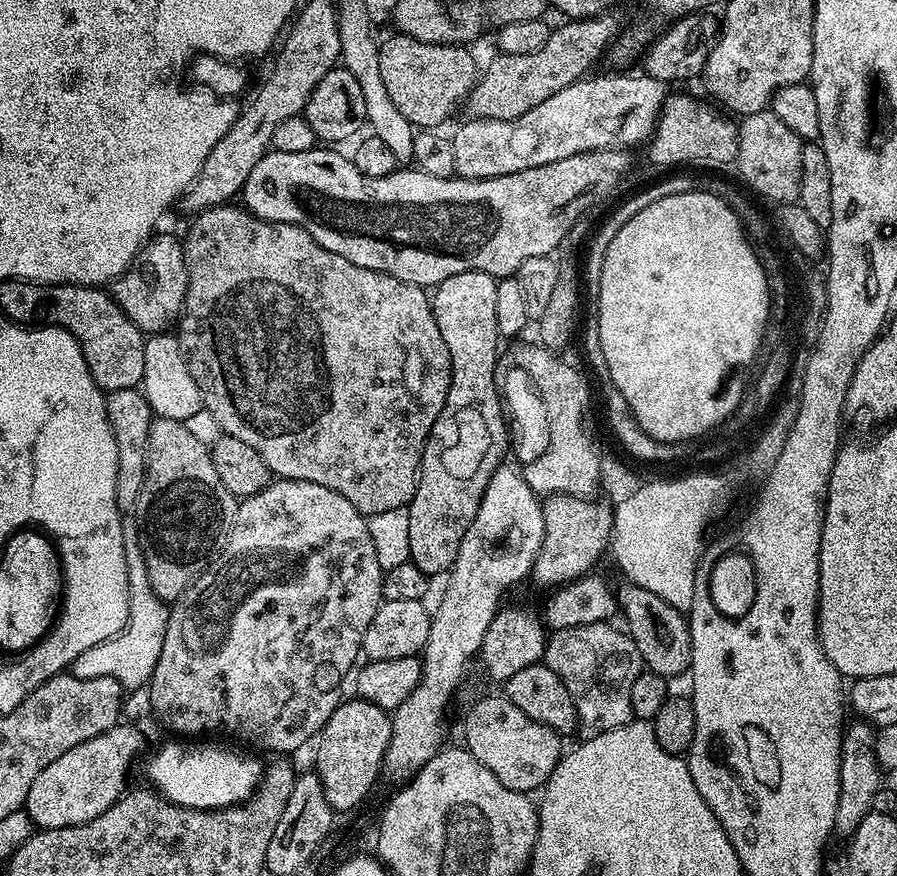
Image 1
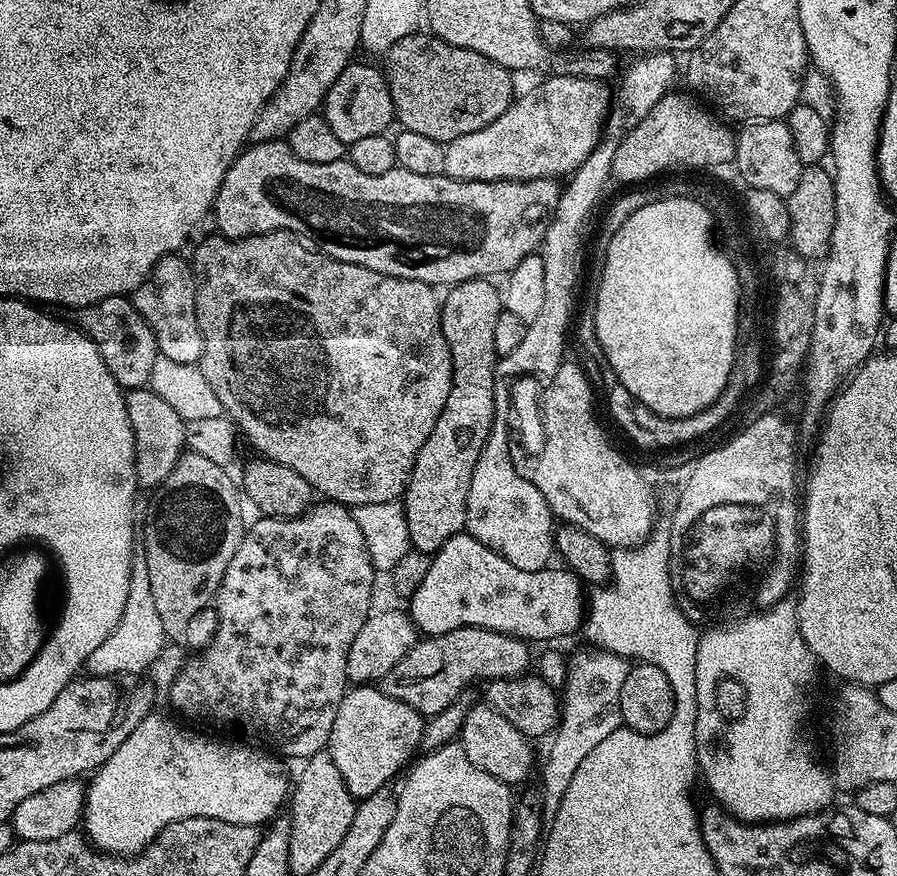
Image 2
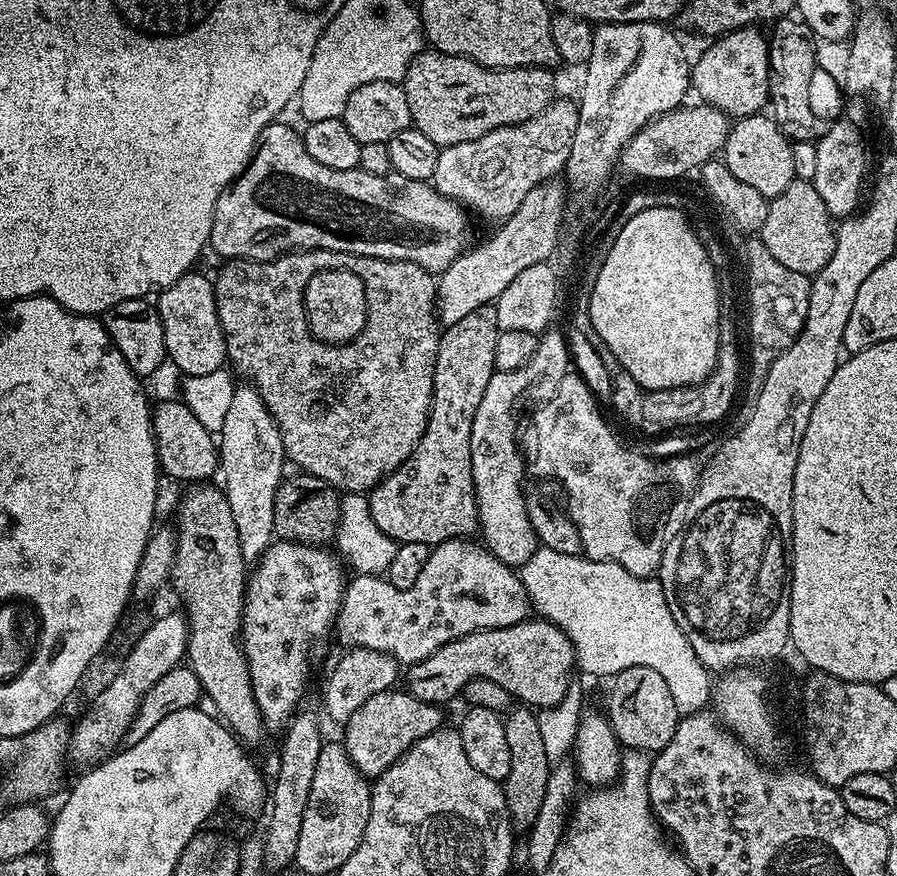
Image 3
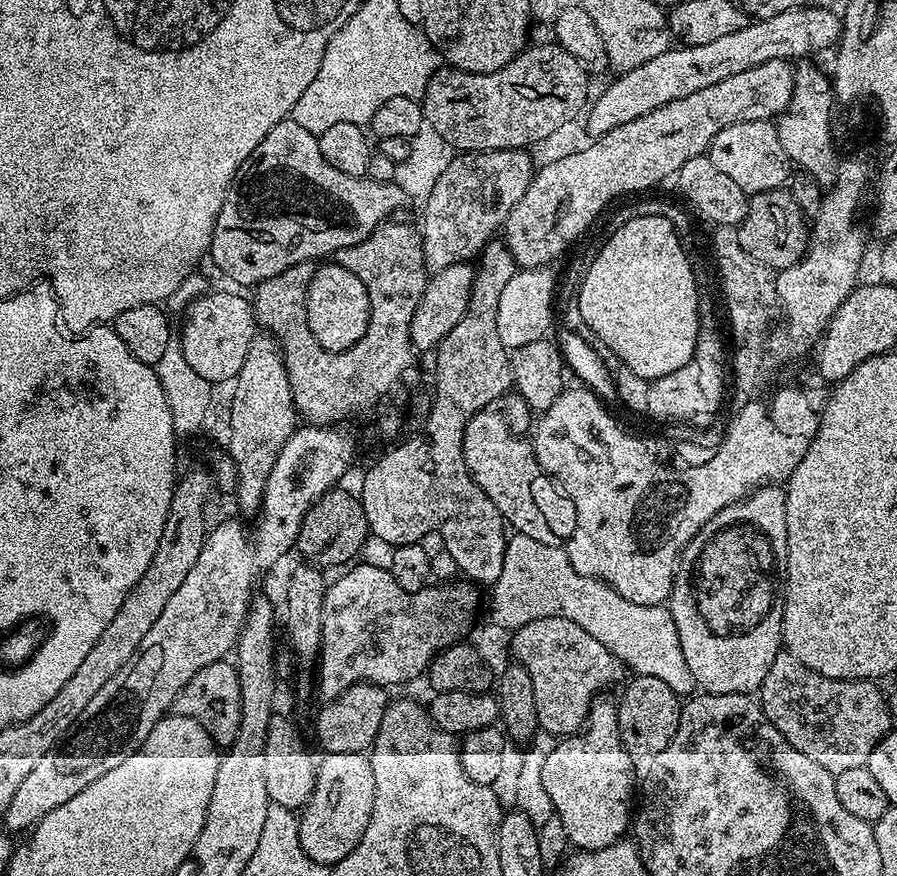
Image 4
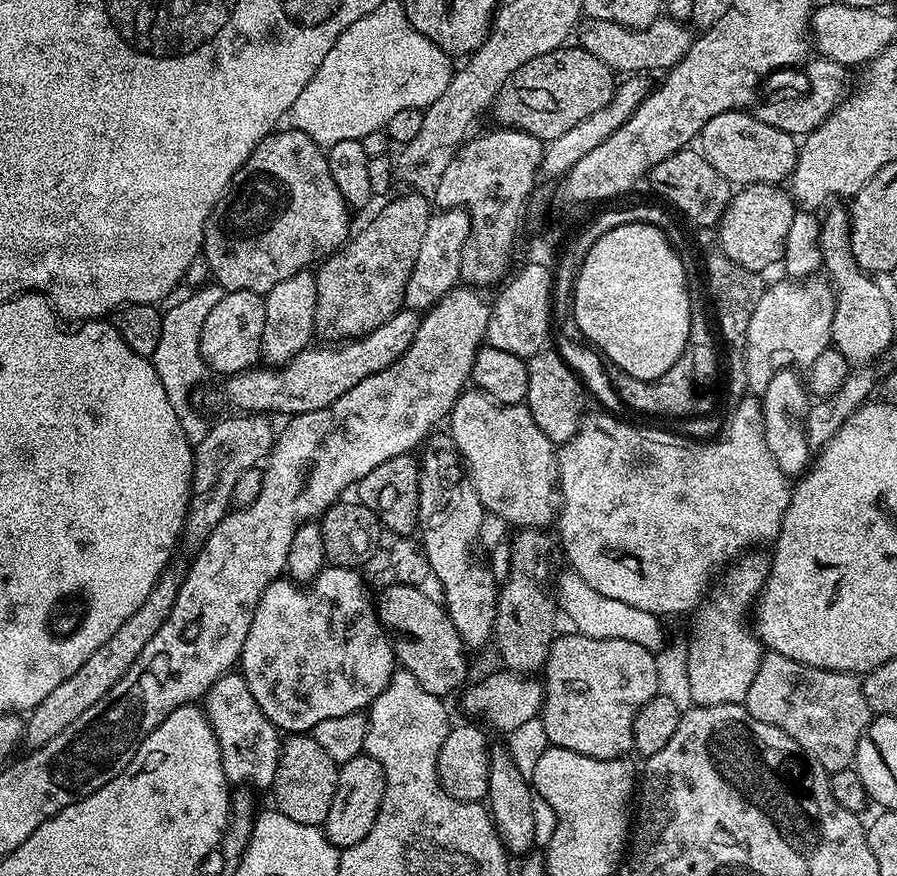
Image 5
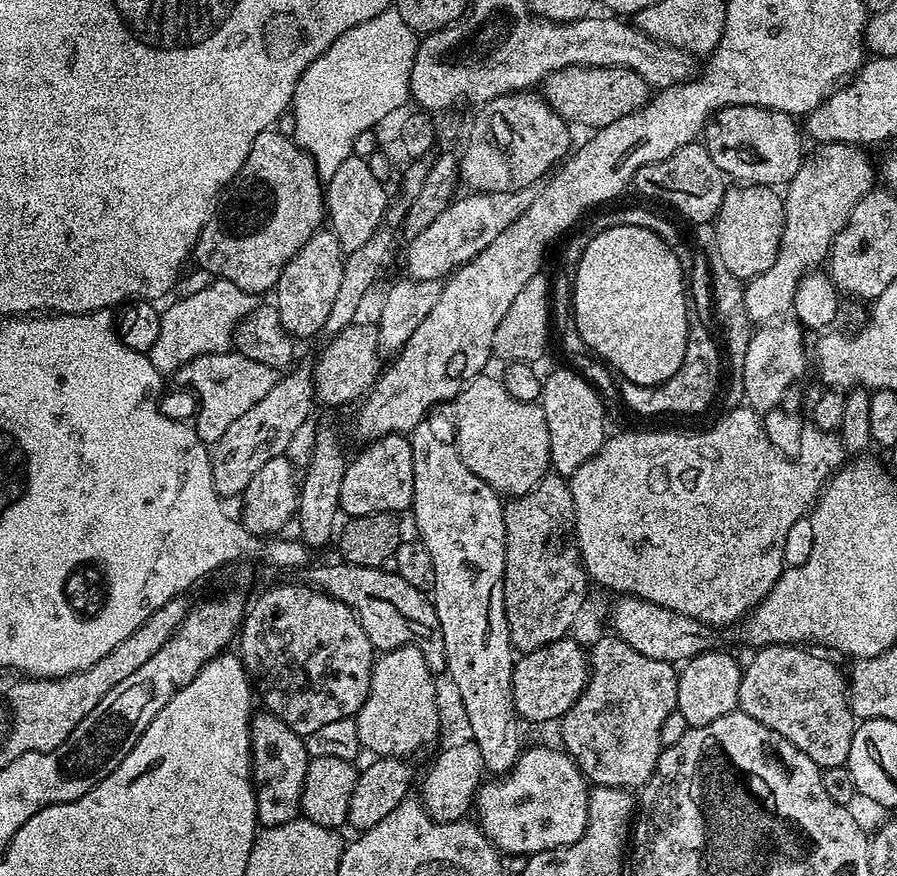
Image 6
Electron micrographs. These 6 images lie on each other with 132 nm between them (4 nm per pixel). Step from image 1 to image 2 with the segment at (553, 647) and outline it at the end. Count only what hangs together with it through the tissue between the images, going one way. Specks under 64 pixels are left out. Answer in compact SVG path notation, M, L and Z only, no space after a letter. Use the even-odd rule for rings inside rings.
M584 646L581 652L576 652L567 657L568 673L562 687L562 711L560 723L556 725L554 735L551 737L552 745L548 748L548 761L544 764L544 773L540 776L539 787L542 789L542 799L544 802L544 819L552 821L558 806L562 802L562 794L566 786L570 786L570 778L574 778L574 770L582 766L582 758L602 742L602 738L607 738L622 727L620 719L620 695L622 694L622 682L626 682L626 674L630 667L629 661L623 656L607 652L605 648L594 648Z

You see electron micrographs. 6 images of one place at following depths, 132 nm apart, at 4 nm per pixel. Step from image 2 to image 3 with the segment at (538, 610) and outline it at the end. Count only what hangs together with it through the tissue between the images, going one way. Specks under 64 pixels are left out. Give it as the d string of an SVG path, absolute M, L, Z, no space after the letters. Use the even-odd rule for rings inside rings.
M461 538L435 545L430 558L426 558L422 574L418 574L418 582L406 590L398 590L384 576L353 575L347 581L336 619L334 632L338 640L340 636L341 642L346 644L344 646L378 650L393 656L401 665L411 666L422 662L422 658L430 658L430 654L446 646L446 642L454 642L483 629L517 625L527 619L532 607L519 573L511 569L507 561L493 556L487 547L474 541L472 538Z

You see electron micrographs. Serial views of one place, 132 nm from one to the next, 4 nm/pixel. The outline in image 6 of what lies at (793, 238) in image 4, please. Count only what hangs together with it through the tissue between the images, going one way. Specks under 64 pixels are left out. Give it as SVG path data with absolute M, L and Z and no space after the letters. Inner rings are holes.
M740 184L732 187L725 191L722 206L714 221L718 254L722 254L722 262L726 265L726 270L730 270L730 274L747 282L753 280L758 274L770 270L770 266L774 266L774 258L778 258L784 229L784 202L781 193L775 187L766 184Z

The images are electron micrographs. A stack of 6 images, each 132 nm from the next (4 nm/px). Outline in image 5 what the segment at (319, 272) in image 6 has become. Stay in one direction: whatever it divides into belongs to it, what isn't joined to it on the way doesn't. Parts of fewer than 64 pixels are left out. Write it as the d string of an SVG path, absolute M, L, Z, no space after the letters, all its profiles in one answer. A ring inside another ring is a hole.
M305 270L278 282L264 296L266 326L262 330L260 354L268 366L289 364L297 354L313 343L312 331L318 327L316 319L316 277Z

